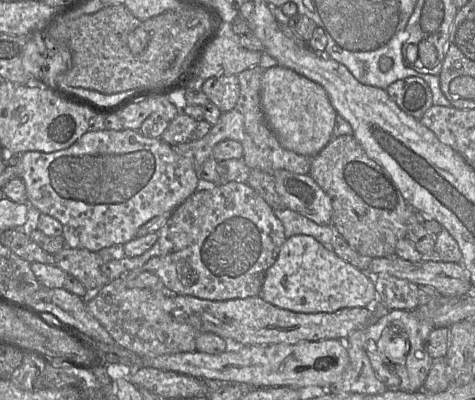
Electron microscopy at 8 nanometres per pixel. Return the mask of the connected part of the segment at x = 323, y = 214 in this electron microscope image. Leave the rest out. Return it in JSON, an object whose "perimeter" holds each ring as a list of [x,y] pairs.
{"perimeter":[[[277,170],[272,176],[285,208],[318,225],[331,225],[331,199],[309,174]]]}

